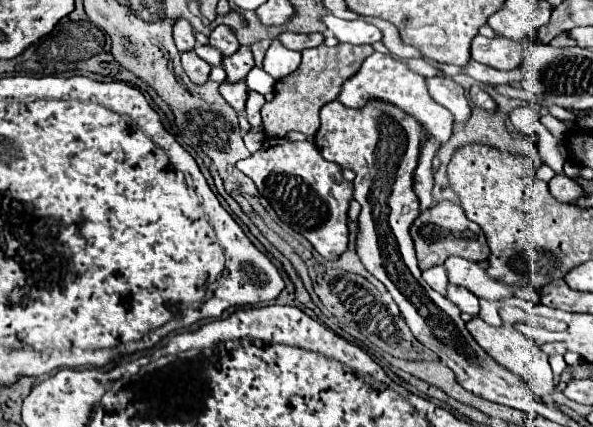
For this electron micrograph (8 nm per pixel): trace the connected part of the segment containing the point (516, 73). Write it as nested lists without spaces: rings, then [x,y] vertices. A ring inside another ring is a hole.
[[[474,60],[468,62],[468,66],[464,66],[464,74],[474,78],[476,82],[486,82],[486,84],[508,84],[508,82],[514,82],[514,80],[520,80],[520,70],[510,70],[510,72],[500,72],[500,70],[494,70],[490,66],[484,66],[484,64],[478,64]]]

